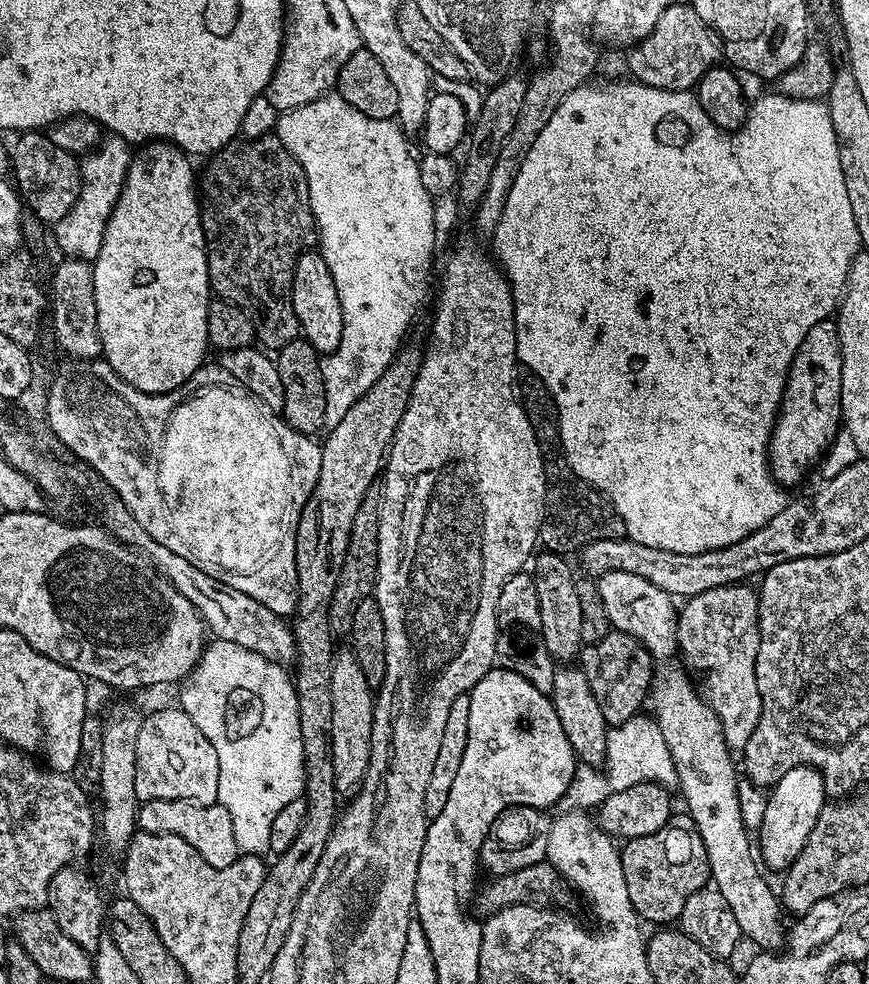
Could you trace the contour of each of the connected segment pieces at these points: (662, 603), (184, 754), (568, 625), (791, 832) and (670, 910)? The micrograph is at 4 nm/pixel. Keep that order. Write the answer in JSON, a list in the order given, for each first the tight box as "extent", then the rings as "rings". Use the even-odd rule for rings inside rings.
[{"extent":[596,573,678,662],"rings":[[[606,573],[596,580],[613,629],[630,634],[644,645],[653,661],[668,662],[678,652],[678,608],[673,597],[636,573]]]},{"extent":[134,707,218,804],"rings":[[[183,707],[147,713],[136,739],[134,790],[137,801],[185,800],[191,804],[218,801],[218,754]]]},{"extent":[532,551,584,664],"rings":[[[545,551],[538,556],[539,554],[535,557],[537,560],[532,575],[535,578],[541,607],[543,632],[540,637],[553,660],[560,664],[568,664],[577,659],[584,644],[581,638],[582,609],[579,608],[577,577],[563,555]]]},{"extent":[758,768,825,870],"rings":[[[795,768],[772,785],[765,799],[765,817],[758,829],[758,856],[765,869],[787,870],[796,861],[798,854],[802,854],[802,846],[806,846],[806,838],[810,838],[810,830],[814,830],[814,822],[818,822],[825,803],[824,779],[815,768]]]},{"extent":[622,822,710,926],"rings":[[[675,822],[654,833],[627,841],[628,849],[622,855],[622,870],[626,886],[623,891],[630,894],[630,902],[639,919],[653,920],[656,926],[664,926],[667,920],[675,921],[686,906],[686,898],[705,887],[710,880],[710,867],[706,846],[695,827],[679,828]]]}]

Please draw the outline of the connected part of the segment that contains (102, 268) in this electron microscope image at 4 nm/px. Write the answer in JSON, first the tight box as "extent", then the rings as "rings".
{"extent":[92,142,210,394],"rings":[[[148,142],[143,145],[144,148],[140,153],[138,151],[131,157],[128,166],[128,172],[125,174],[123,186],[121,186],[120,197],[117,199],[116,205],[112,207],[112,212],[109,214],[108,222],[105,226],[104,241],[101,244],[101,250],[96,255],[95,261],[92,264],[92,277],[94,278],[94,298],[96,299],[96,309],[98,310],[98,334],[100,335],[100,347],[102,349],[103,359],[107,360],[109,366],[130,386],[137,389],[139,392],[148,392],[158,394],[158,392],[172,392],[175,388],[180,388],[196,371],[200,368],[200,363],[204,360],[204,355],[210,352],[208,342],[208,306],[210,303],[210,285],[208,282],[208,249],[204,243],[204,227],[200,224],[200,206],[201,201],[198,199],[198,180],[192,177],[193,161],[189,159],[183,148],[177,147],[172,142]]]}

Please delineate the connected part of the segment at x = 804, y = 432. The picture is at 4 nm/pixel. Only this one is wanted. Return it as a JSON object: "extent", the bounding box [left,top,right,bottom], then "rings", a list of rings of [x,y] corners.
{"extent":[766,318,842,484],"rings":[[[825,318],[813,326],[810,334],[802,338],[802,346],[794,354],[792,365],[788,367],[788,380],[780,395],[778,411],[770,428],[766,443],[766,464],[770,476],[776,484],[796,484],[812,467],[821,463],[822,457],[831,449],[833,442],[842,432],[840,415],[840,391],[842,390],[842,350],[838,342],[836,325]]]}

